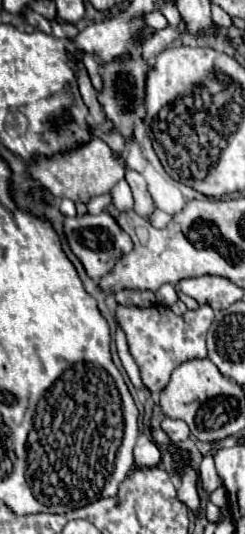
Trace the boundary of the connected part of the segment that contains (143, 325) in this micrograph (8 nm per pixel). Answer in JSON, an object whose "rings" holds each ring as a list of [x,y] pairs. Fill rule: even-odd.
{"rings":[[[119,305],[115,309],[115,319],[127,337],[129,353],[133,355],[135,363],[139,365],[143,385],[149,391],[159,393],[161,387],[165,387],[165,383],[169,383],[171,371],[175,367],[179,367],[183,361],[207,357],[205,335],[213,321],[211,307],[201,305],[199,309],[187,311],[185,315],[175,315],[169,307],[163,307],[163,305],[153,305],[147,309]]]}

